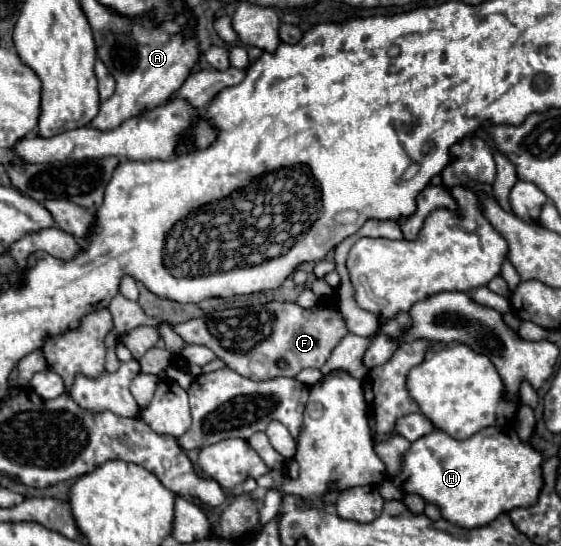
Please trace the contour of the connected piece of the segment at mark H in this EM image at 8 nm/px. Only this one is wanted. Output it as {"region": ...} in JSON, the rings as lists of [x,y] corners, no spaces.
{"region":[[[484,427],[464,441],[434,429],[410,445],[402,455],[400,473],[388,479],[404,493],[420,495],[426,503],[436,505],[446,521],[474,529],[514,507],[534,505],[542,489],[540,467],[542,455],[520,441],[512,427]]]}

